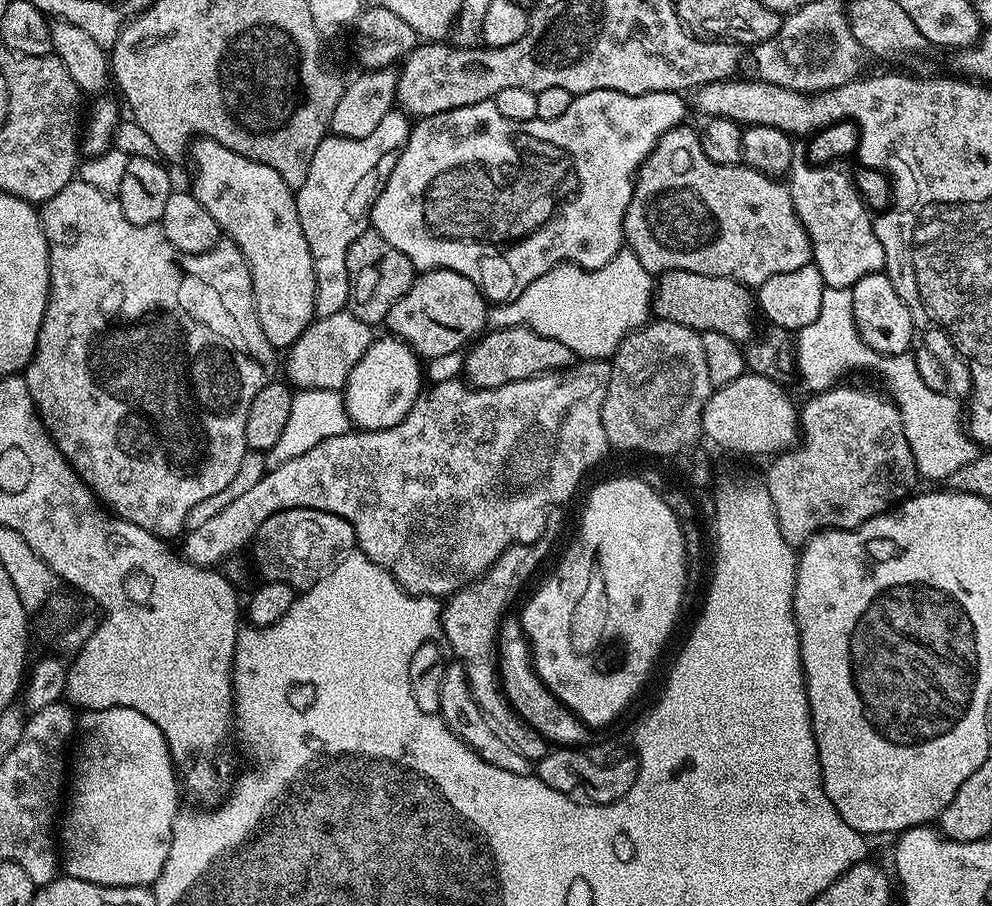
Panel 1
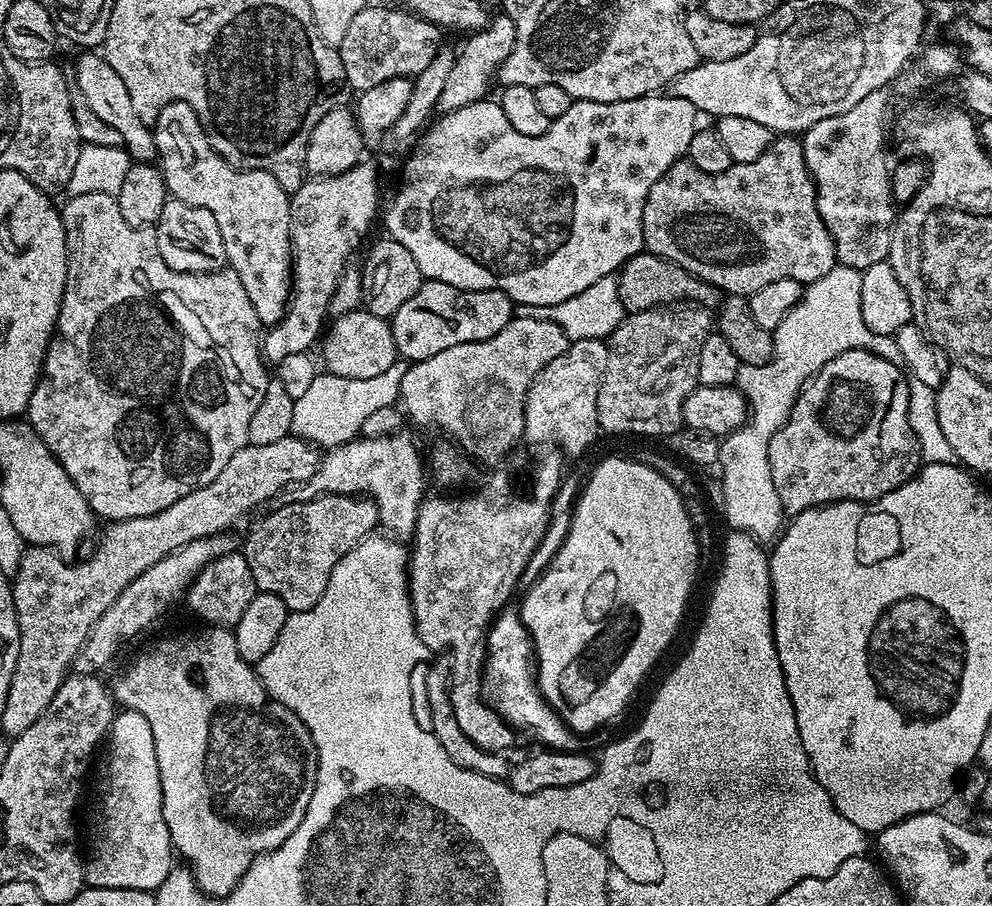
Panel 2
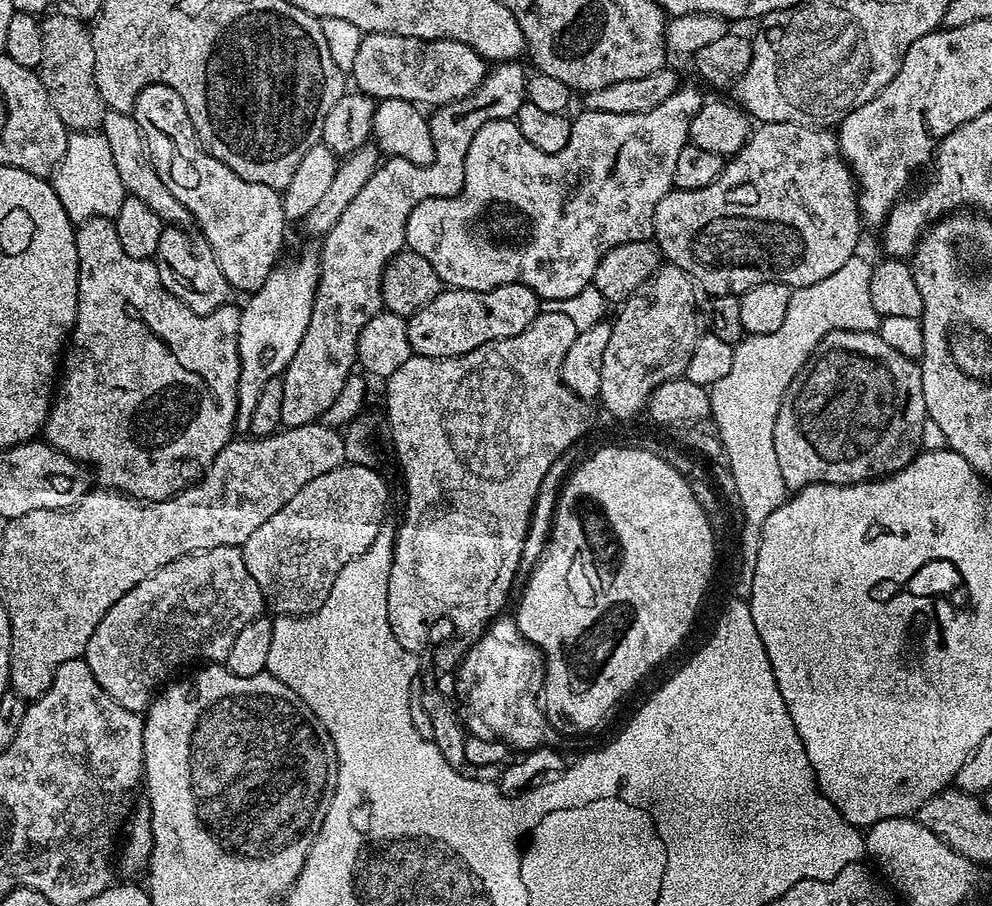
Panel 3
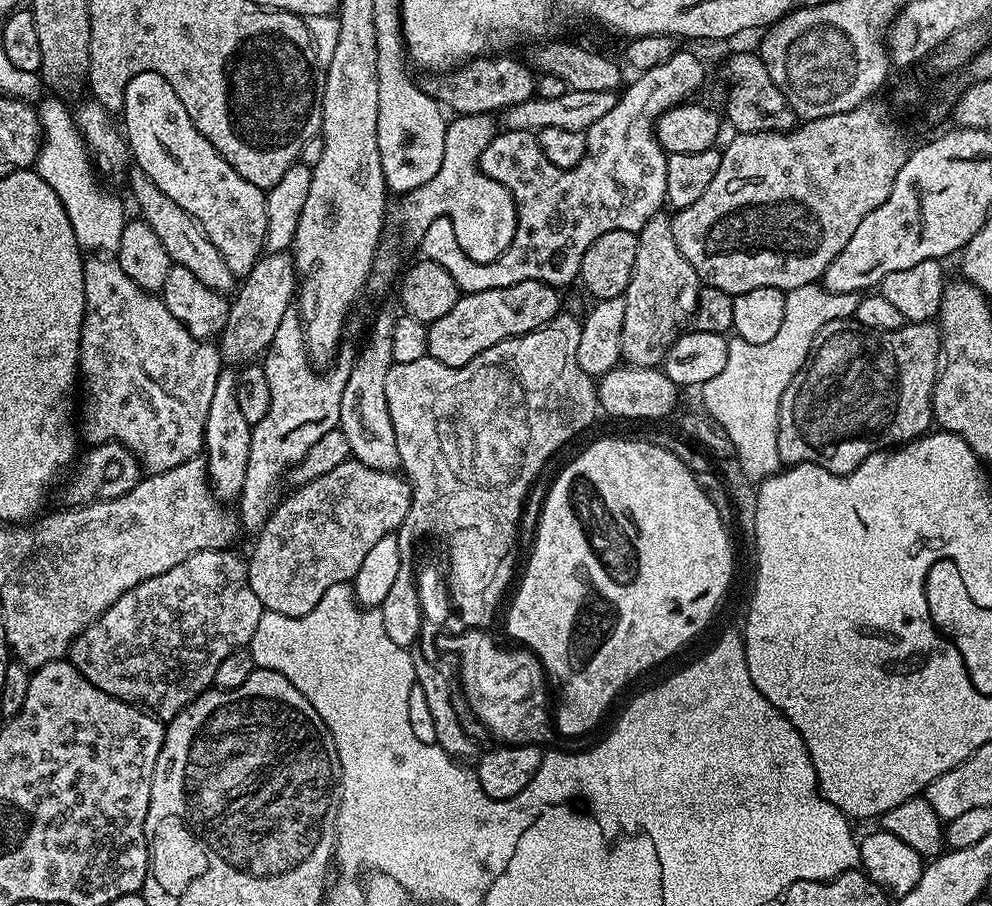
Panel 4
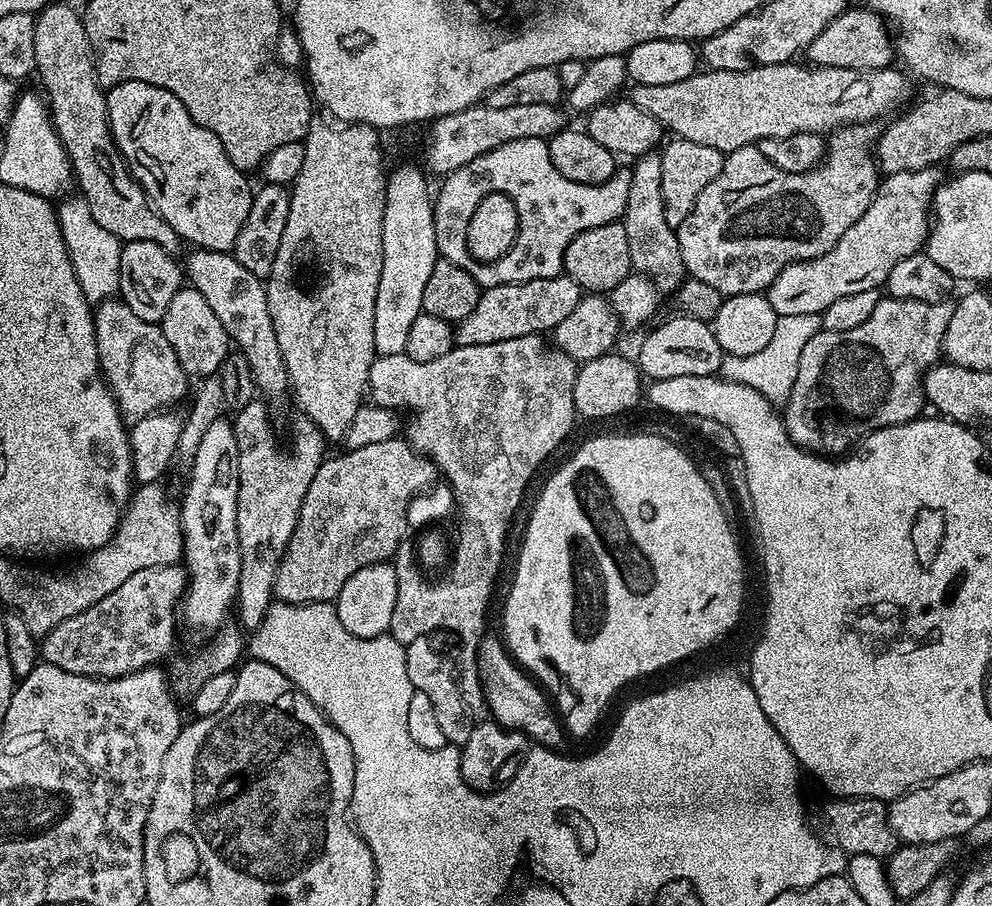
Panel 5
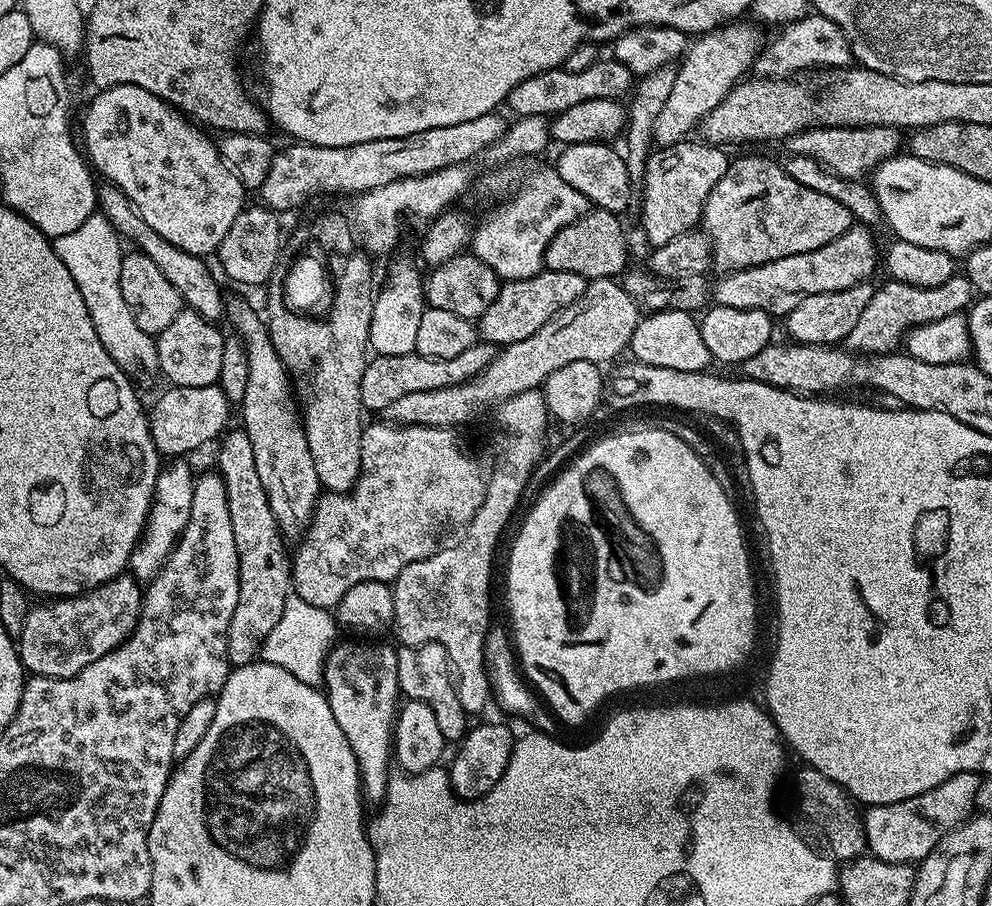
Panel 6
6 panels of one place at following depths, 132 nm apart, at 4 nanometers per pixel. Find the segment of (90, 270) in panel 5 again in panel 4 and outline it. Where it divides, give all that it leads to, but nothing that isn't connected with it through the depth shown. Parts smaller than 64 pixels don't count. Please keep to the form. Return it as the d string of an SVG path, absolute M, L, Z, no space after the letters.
M48 94L39 101L40 153L36 155L34 170L58 194L66 210L66 218L74 230L74 238L81 249L92 254L112 254L120 245L122 230L126 223L124 204L116 196L111 196L98 179L88 148L84 145L84 136L78 130L76 118L71 107L63 104L61 97Z

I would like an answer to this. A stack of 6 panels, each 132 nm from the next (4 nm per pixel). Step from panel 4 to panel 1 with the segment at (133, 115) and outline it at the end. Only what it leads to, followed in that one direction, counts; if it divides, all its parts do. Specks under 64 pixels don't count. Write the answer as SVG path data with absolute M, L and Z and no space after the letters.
M207 138L197 139L191 145L190 156L196 159L196 169L192 172L192 185L190 185L192 195L198 198L198 202L202 202L202 206L206 206L206 210L210 210L210 218L214 218L214 222L218 222L221 233L226 234L227 239L231 240L233 244L237 244L240 252L246 258L248 269L250 270L250 278L252 279L252 297L256 303L256 313L258 314L258 322L262 326L262 334L266 334L266 342L270 342L272 347L277 350L290 349L292 344L295 343L316 316L316 275L314 274L314 262L310 254L310 246L306 246L306 234L302 234L302 222L298 222L294 189L286 186L286 182L282 178L282 174L278 174L278 170L270 170L270 166L266 166L257 160L246 158L242 154L238 154L234 150L230 150L226 146L222 146L218 142Z

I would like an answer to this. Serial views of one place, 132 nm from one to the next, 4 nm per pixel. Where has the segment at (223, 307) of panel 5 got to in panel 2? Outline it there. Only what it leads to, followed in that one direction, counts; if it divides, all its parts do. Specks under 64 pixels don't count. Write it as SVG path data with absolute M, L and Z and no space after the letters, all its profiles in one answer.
M84 50L79 54L81 56L76 60L76 80L74 76L74 88L79 99L84 100L86 106L90 106L90 110L94 110L94 114L98 114L102 122L106 122L106 126L114 126L114 130L118 130L121 145L133 161L155 161L156 138L153 129L144 124L142 118L138 118L130 93L126 91L122 78L118 78L114 66L110 66L110 62L106 62L99 51Z

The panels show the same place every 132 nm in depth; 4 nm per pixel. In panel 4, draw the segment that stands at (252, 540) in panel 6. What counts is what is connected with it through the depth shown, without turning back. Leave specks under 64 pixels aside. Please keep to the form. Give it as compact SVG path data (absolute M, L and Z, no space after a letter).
M284 335L275 336L262 357L266 383L270 385L270 410L266 410L266 418L262 418L262 422L252 425L250 458L246 462L246 478L238 497L238 520L243 531L245 528L249 534L259 532L272 515L278 503L276 483L283 476L285 479L289 469L306 458L310 446L314 446L322 434L330 434L330 430L340 427L342 390L346 386L346 378L350 378L352 363L356 361L353 349L341 347L334 357L336 365L325 376L319 376L312 372L313 365L302 347L301 337Z

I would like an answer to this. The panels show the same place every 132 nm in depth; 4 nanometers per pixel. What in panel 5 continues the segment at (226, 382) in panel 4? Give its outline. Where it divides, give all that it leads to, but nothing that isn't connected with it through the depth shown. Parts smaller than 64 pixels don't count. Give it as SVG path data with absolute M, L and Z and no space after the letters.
M221 418L210 422L198 454L194 454L190 465L192 477L184 492L184 504L179 505L180 525L184 530L183 567L188 574L188 587L182 601L182 624L192 632L215 633L225 623L228 611L233 611L238 590L238 574L242 570L242 558L238 550L238 438L234 438L232 420Z

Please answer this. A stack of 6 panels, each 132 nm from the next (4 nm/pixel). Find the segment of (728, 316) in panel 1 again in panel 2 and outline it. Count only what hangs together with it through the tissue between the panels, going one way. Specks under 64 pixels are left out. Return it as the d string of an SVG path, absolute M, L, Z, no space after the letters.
M647 250L625 262L624 267L618 273L616 285L624 311L628 314L641 312L647 308L680 306L685 302L712 310L722 300L720 289L715 288L713 284L707 284L694 274L682 270L682 266L663 260L661 256L655 256L653 252Z

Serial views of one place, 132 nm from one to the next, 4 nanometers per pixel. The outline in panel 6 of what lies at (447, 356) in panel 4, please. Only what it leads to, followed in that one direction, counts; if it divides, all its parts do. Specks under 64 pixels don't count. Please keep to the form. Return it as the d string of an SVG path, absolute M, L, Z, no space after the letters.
M545 270L525 280L501 283L498 298L490 302L490 306L481 314L478 321L479 339L493 346L522 342L522 338L530 338L534 330L542 330L542 326L546 326L550 318L554 318L559 312L569 308L578 298L582 298L588 286L589 281L566 270L557 272Z

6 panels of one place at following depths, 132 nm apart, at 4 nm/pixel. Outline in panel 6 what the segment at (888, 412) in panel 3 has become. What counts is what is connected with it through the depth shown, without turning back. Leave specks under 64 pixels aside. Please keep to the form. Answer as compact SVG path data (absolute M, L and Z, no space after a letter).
M957 274L940 286L915 288L904 282L889 279L888 284L877 287L872 293L866 310L858 318L858 326L850 330L846 344L856 354L892 354L901 347L906 333L919 326L929 324L938 318L967 309L974 300L974 289L967 276Z

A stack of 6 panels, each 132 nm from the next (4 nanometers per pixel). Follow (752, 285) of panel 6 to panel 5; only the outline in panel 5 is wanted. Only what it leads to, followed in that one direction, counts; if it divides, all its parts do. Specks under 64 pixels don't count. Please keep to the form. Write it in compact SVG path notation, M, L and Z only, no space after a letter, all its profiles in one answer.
M933 166L913 172L887 173L876 187L876 193L866 214L862 214L862 218L858 218L858 222L854 222L854 226L850 226L850 230L846 230L842 238L838 238L834 247L826 250L826 254L818 258L810 258L786 266L778 274L778 278L774 278L774 282L766 290L766 295L770 306L774 306L777 316L790 314L820 316L826 310L826 306L838 302L838 298L847 298L849 294L858 294L862 290L874 290L887 285L890 270L894 270L894 266L898 266L902 258L910 258L925 247L930 227L932 198L942 183L940 170L939 167Z

